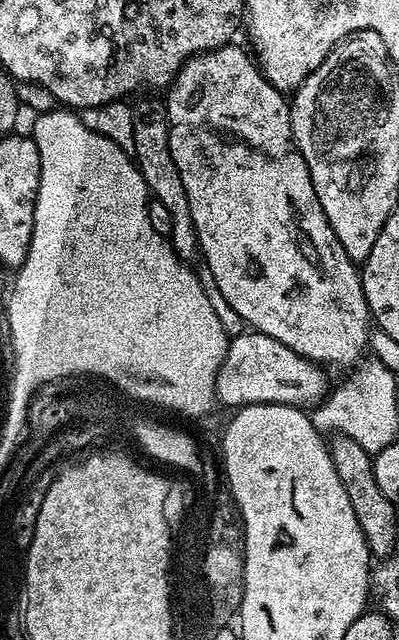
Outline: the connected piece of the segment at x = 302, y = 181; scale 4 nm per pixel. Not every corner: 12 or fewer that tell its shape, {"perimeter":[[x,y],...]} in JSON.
{"perimeter":[[229,43],[167,90],[221,299],[355,366],[370,314],[292,138]]}

